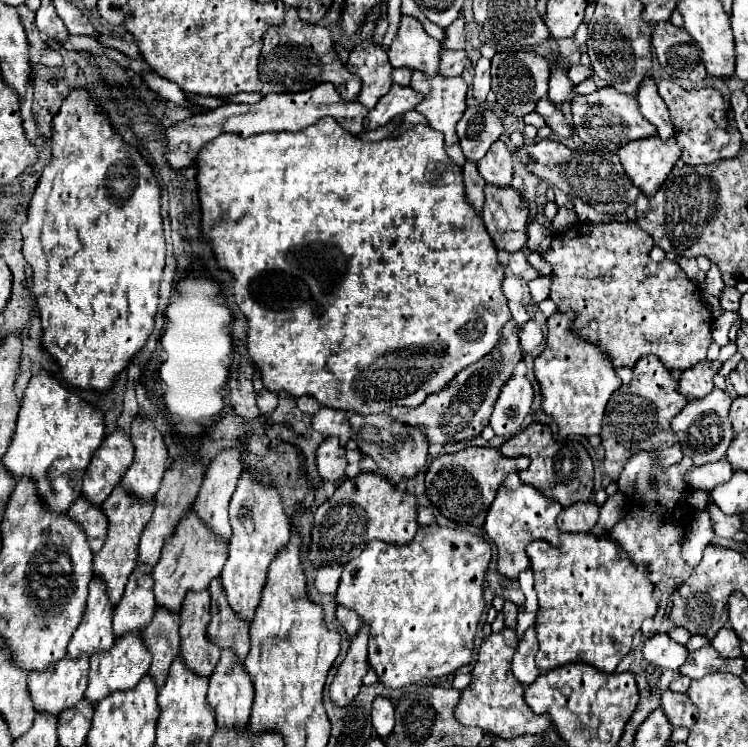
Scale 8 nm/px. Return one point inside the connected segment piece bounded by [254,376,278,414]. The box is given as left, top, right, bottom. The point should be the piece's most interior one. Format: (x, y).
(267, 400)

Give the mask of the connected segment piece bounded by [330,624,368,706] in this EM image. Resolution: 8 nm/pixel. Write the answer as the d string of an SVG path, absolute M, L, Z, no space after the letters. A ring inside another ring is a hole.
M366 624L358 630L358 634L350 642L350 650L340 664L332 684L330 684L330 698L338 706L348 706L354 696L358 694L362 686L362 678L368 670L368 636L366 636Z

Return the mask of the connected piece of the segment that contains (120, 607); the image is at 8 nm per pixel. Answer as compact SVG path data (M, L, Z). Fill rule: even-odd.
M136 566L128 578L122 600L114 606L114 634L122 636L126 632L142 632L152 620L156 610L156 600L152 592L152 568Z

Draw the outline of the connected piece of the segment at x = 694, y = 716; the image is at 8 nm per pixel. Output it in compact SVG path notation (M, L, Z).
M666 690L662 694L662 708L672 726L690 728L694 724L694 720L698 720L698 708L694 708L694 704L690 704L690 698L686 694Z

